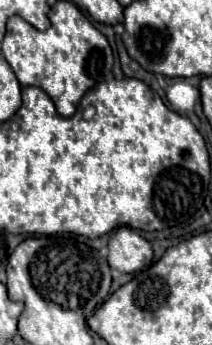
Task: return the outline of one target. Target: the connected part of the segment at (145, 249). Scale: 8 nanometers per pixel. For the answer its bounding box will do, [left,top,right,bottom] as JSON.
[108,226,152,274]

